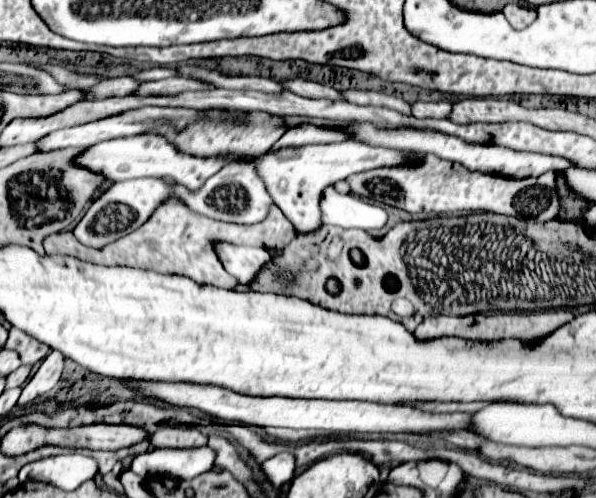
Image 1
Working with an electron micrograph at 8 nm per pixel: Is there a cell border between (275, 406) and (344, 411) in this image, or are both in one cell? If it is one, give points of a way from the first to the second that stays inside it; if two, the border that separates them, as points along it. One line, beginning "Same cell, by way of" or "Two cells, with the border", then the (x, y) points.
Same cell, by way of (314, 412)

